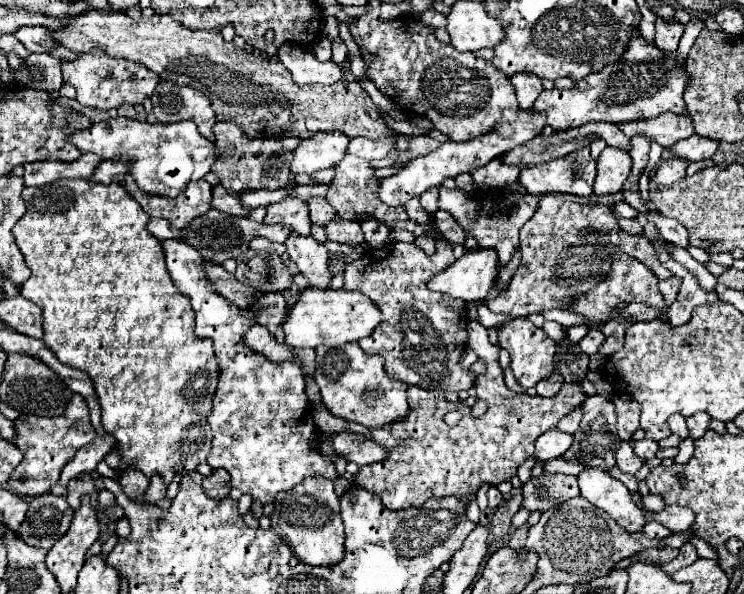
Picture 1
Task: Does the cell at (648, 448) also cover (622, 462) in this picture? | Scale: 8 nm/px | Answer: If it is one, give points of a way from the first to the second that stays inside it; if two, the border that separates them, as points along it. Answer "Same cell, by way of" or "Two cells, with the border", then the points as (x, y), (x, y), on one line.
Two cells, with the border (632, 443), (632, 447), (635, 451), (635, 454), (639, 456), (641, 460), (645, 461)

